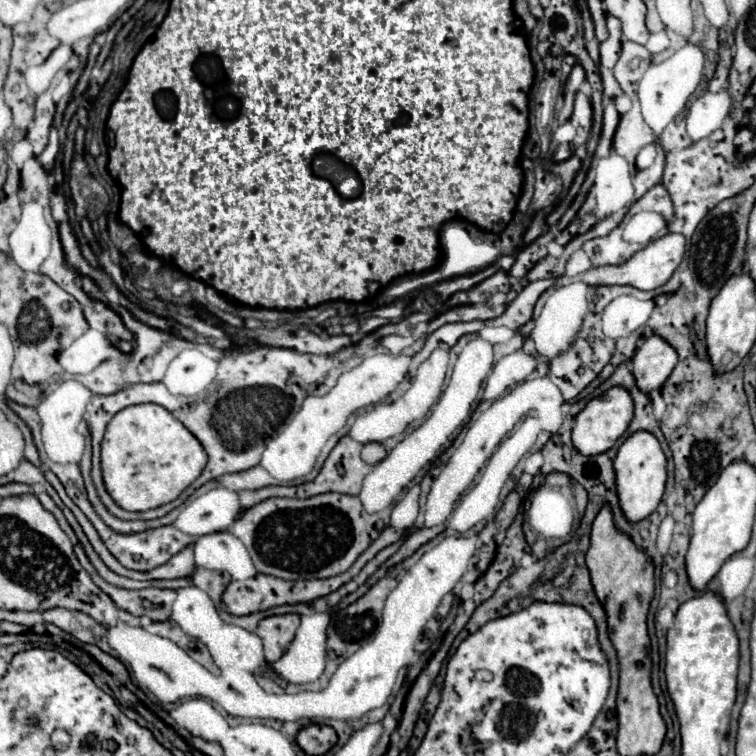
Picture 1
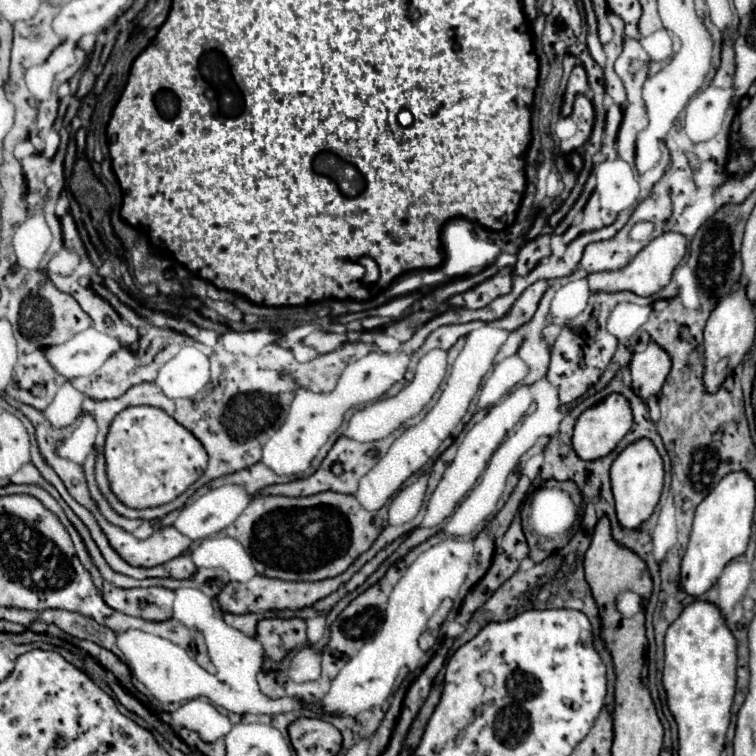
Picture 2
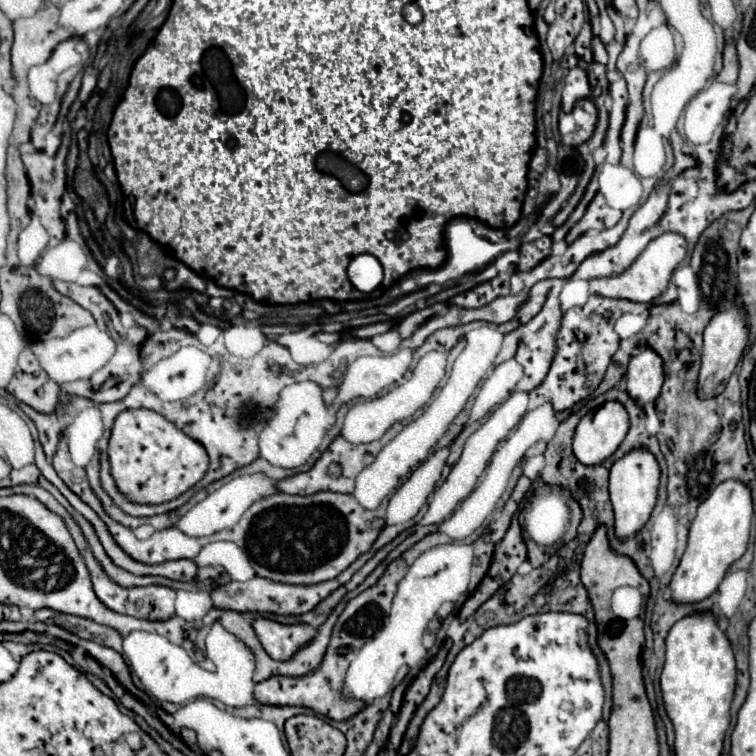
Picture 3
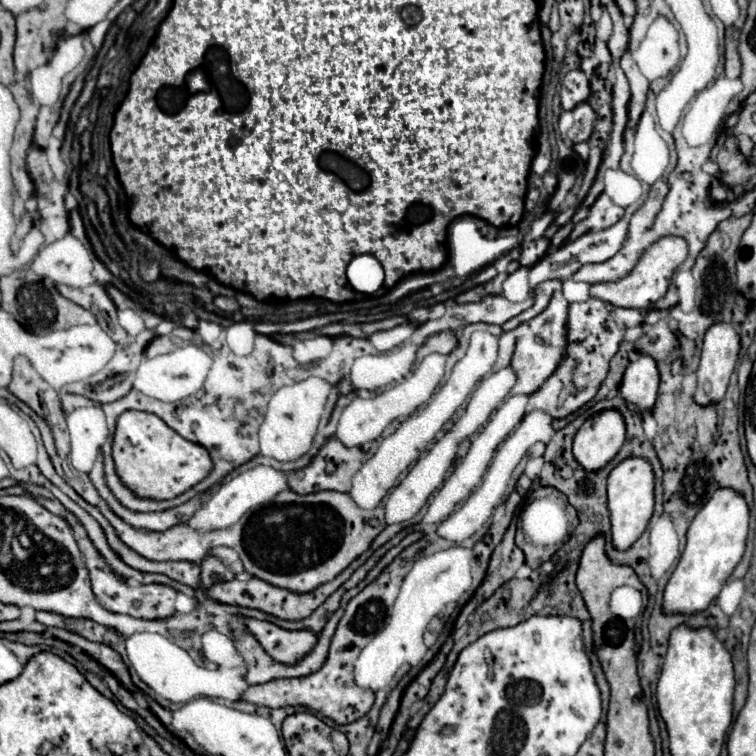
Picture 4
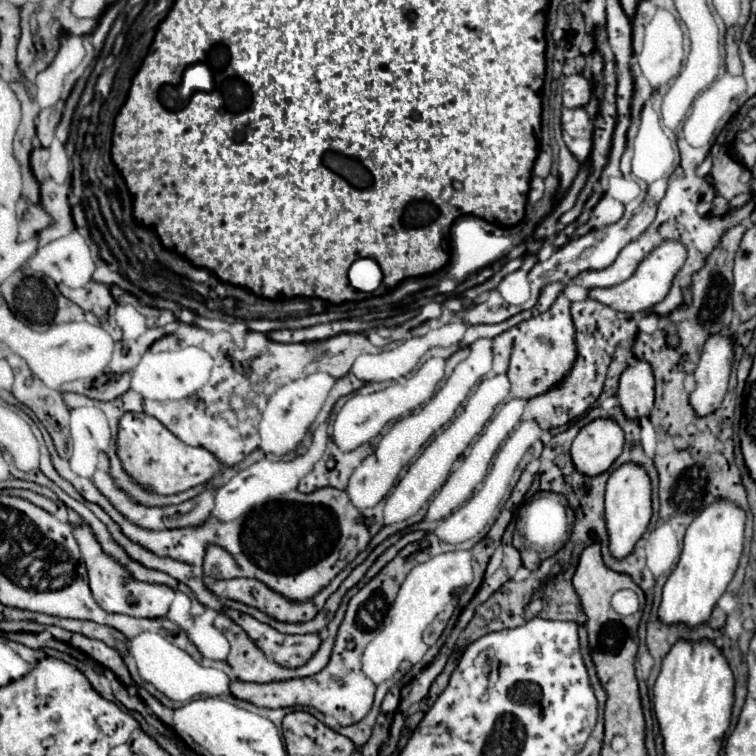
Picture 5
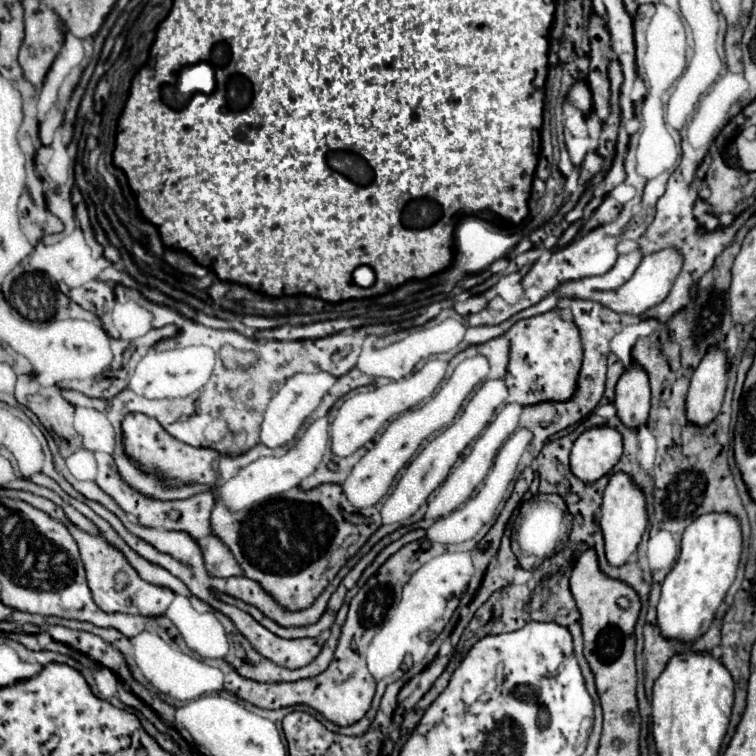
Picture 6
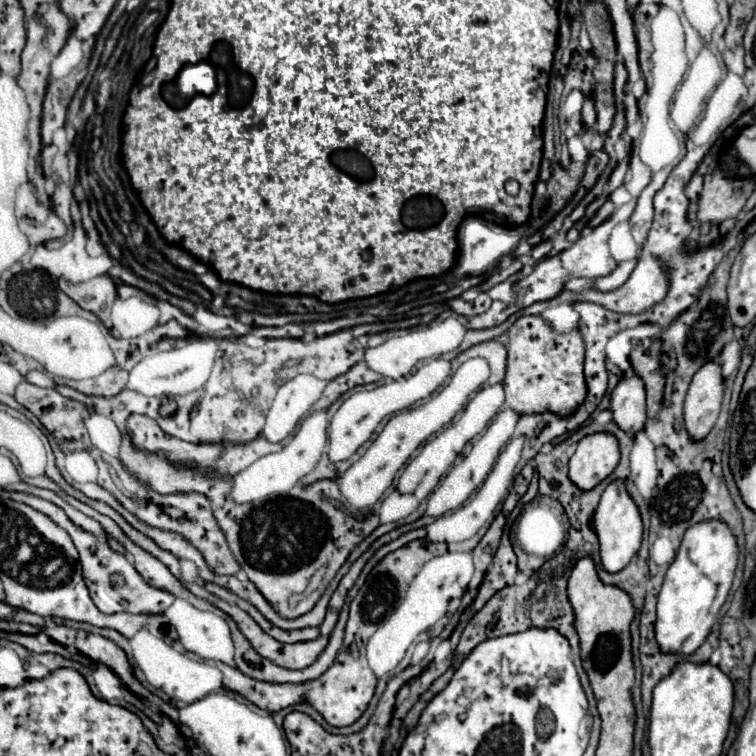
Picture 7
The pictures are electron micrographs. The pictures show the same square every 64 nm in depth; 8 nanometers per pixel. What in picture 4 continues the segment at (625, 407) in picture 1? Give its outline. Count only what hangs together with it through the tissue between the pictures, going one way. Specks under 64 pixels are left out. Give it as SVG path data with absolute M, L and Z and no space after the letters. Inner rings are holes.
M600 412L588 418L574 436L574 458L586 472L602 470L622 448L624 420L618 412Z

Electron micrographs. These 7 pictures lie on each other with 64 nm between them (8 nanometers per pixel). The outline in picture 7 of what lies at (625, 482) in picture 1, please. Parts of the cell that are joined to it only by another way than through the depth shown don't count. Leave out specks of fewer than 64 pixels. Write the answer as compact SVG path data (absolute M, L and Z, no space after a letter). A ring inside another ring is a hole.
M614 480L604 490L600 504L594 512L594 530L600 540L600 560L602 560L604 570L610 574L620 572L632 560L632 556L636 556L636 552L640 548L640 540L642 540L640 512L638 512L638 506L628 496L624 482Z

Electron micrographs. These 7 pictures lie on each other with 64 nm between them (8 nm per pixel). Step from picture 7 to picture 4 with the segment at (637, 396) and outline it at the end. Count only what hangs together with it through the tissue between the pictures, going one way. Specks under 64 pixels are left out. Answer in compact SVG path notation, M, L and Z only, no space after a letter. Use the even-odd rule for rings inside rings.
M640 356L640 360L630 362L620 384L620 396L624 398L628 410L650 410L656 402L658 382L660 376L656 372L656 362L650 356Z

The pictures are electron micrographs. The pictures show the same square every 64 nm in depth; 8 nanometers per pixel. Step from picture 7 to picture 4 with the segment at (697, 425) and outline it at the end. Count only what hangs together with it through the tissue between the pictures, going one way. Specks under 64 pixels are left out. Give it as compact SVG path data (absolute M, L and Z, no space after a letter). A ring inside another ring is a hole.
M734 322L714 324L706 332L704 346L702 346L702 356L700 356L700 366L696 370L696 376L698 376L698 388L696 388L696 394L694 394L696 404L712 406L712 404L716 404L724 398L730 374L732 374L732 370L736 366L736 360L738 360L738 352L740 352L740 336L736 332Z

